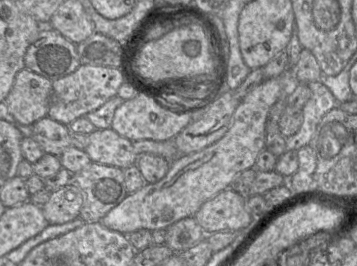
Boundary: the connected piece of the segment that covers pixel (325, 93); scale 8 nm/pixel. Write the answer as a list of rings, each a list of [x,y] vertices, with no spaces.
[[[312,81],[307,84],[311,96],[302,107],[303,122],[295,134],[286,138],[286,150],[298,151],[301,147],[309,145],[322,118],[338,105],[333,93],[322,82]]]

